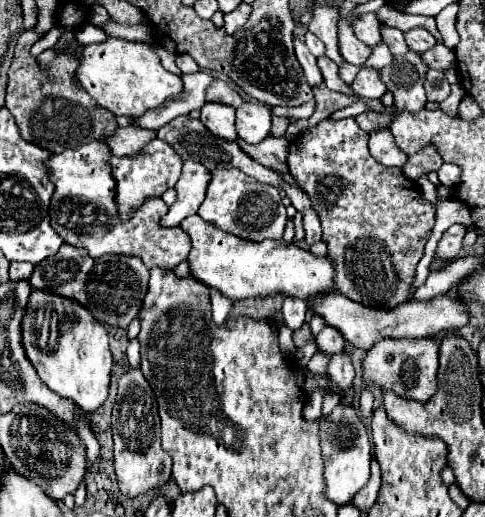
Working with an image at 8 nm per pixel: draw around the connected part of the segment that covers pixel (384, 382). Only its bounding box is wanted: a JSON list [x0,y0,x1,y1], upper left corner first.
[362,338,438,402]

